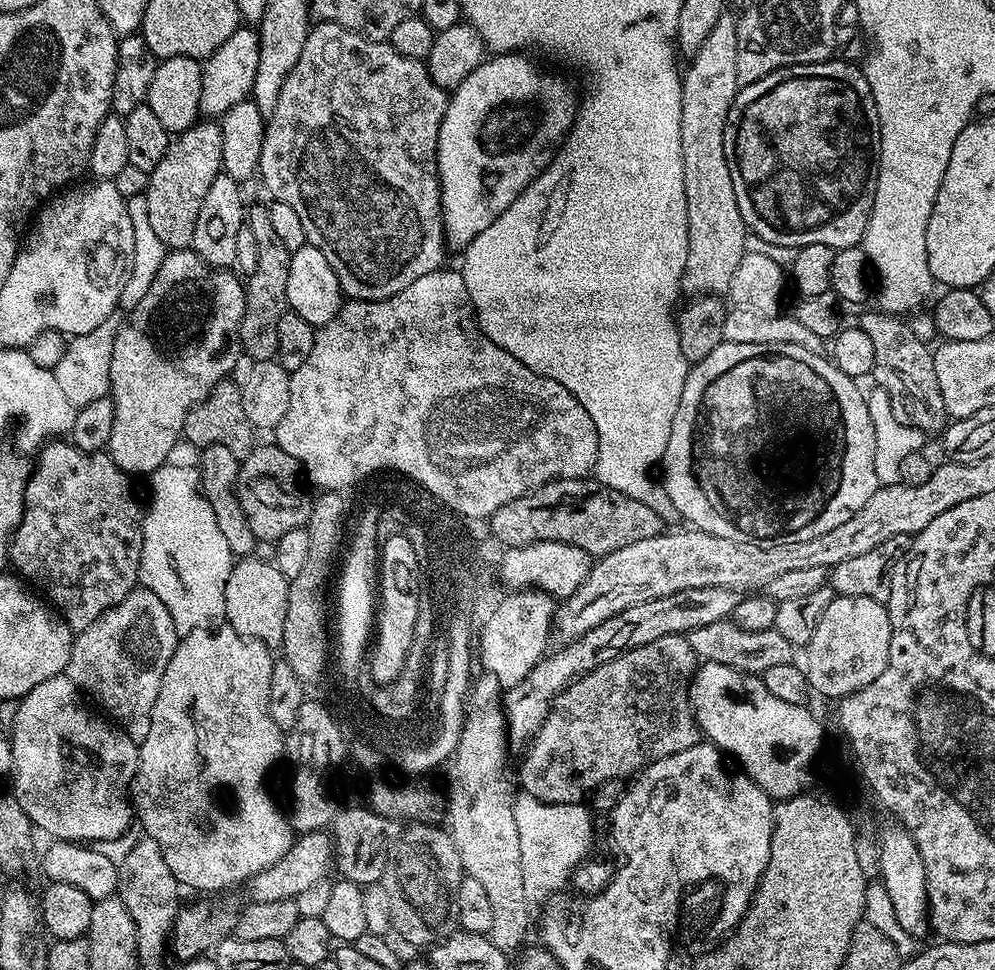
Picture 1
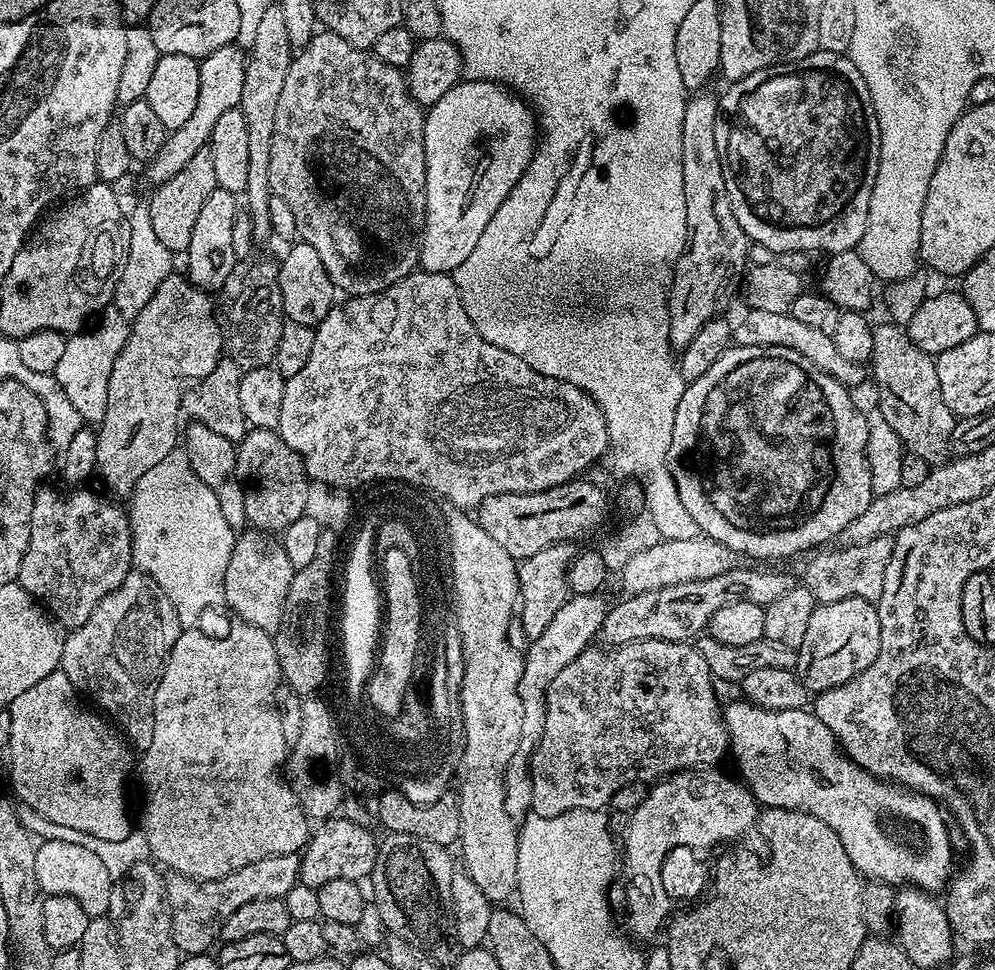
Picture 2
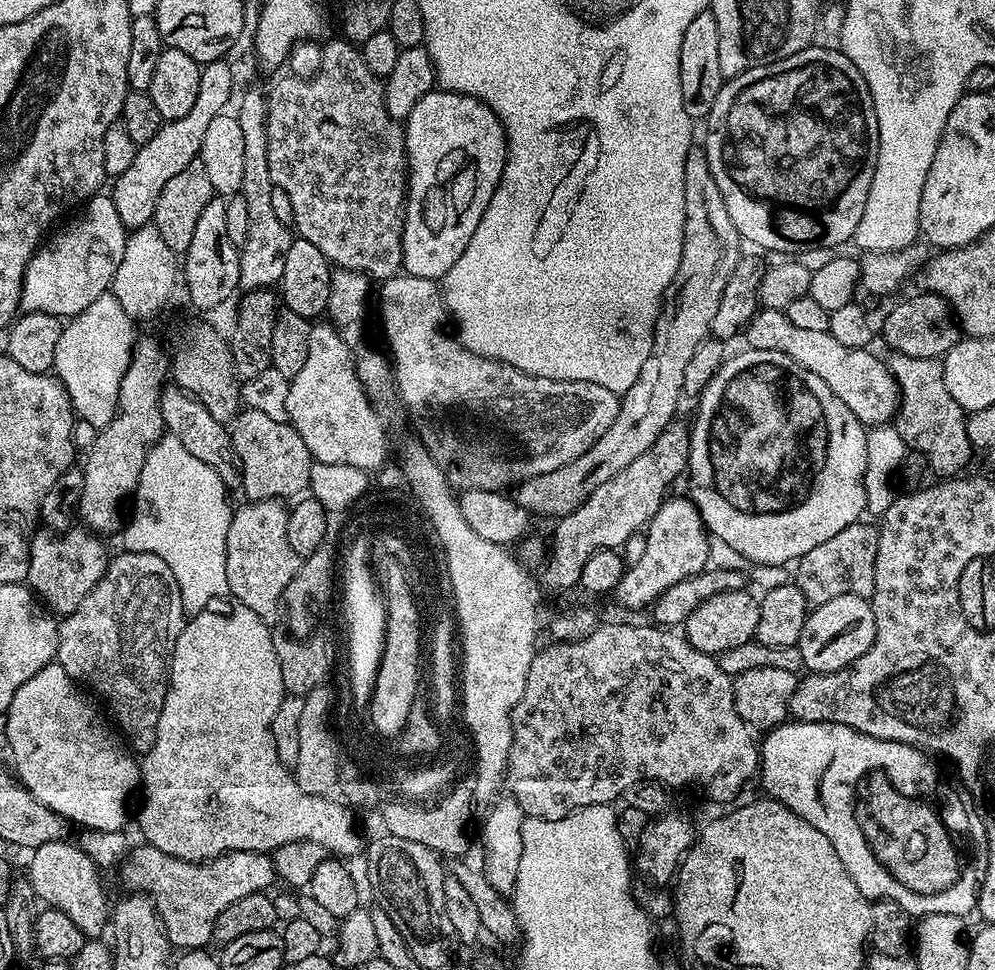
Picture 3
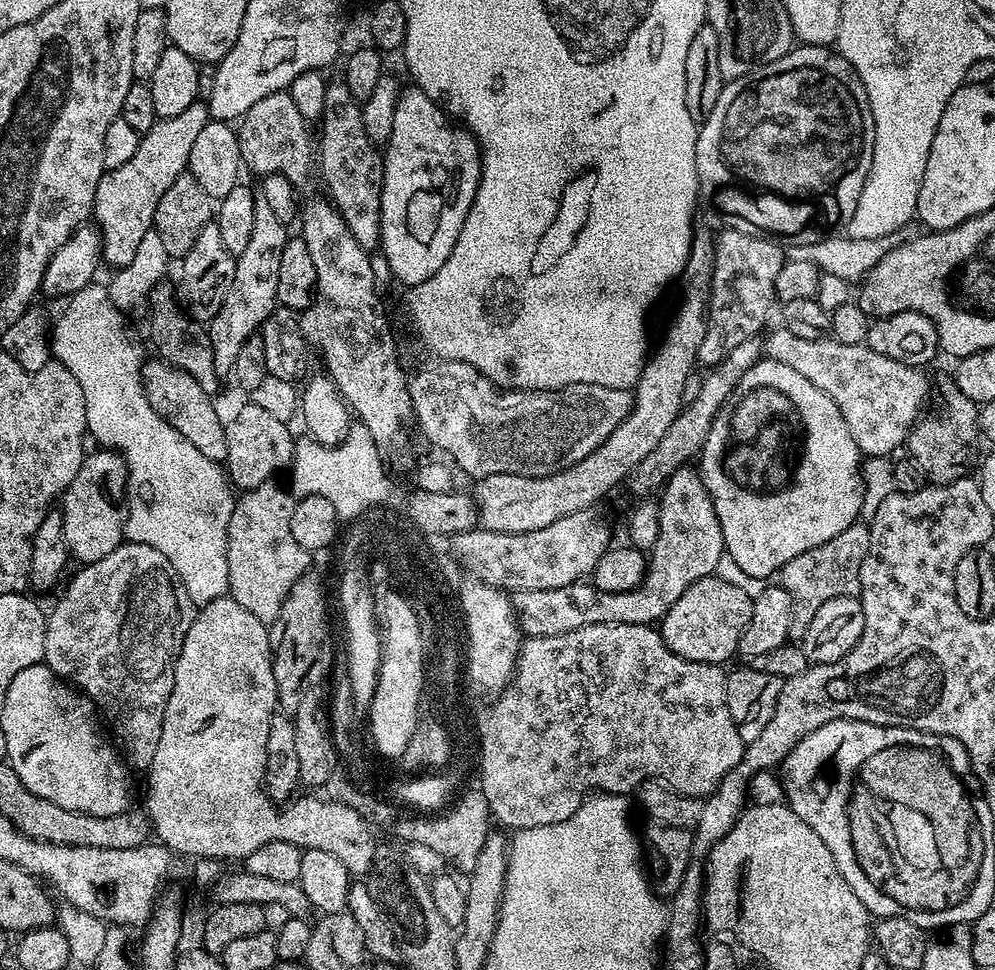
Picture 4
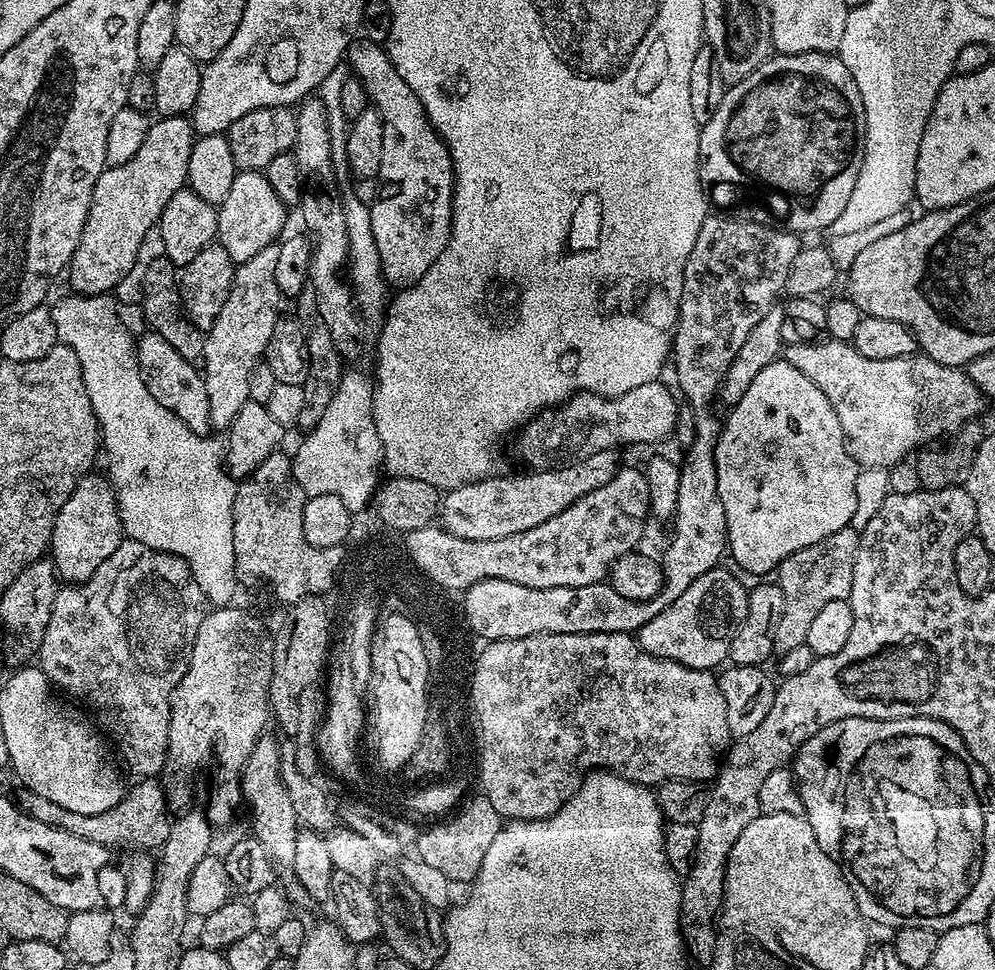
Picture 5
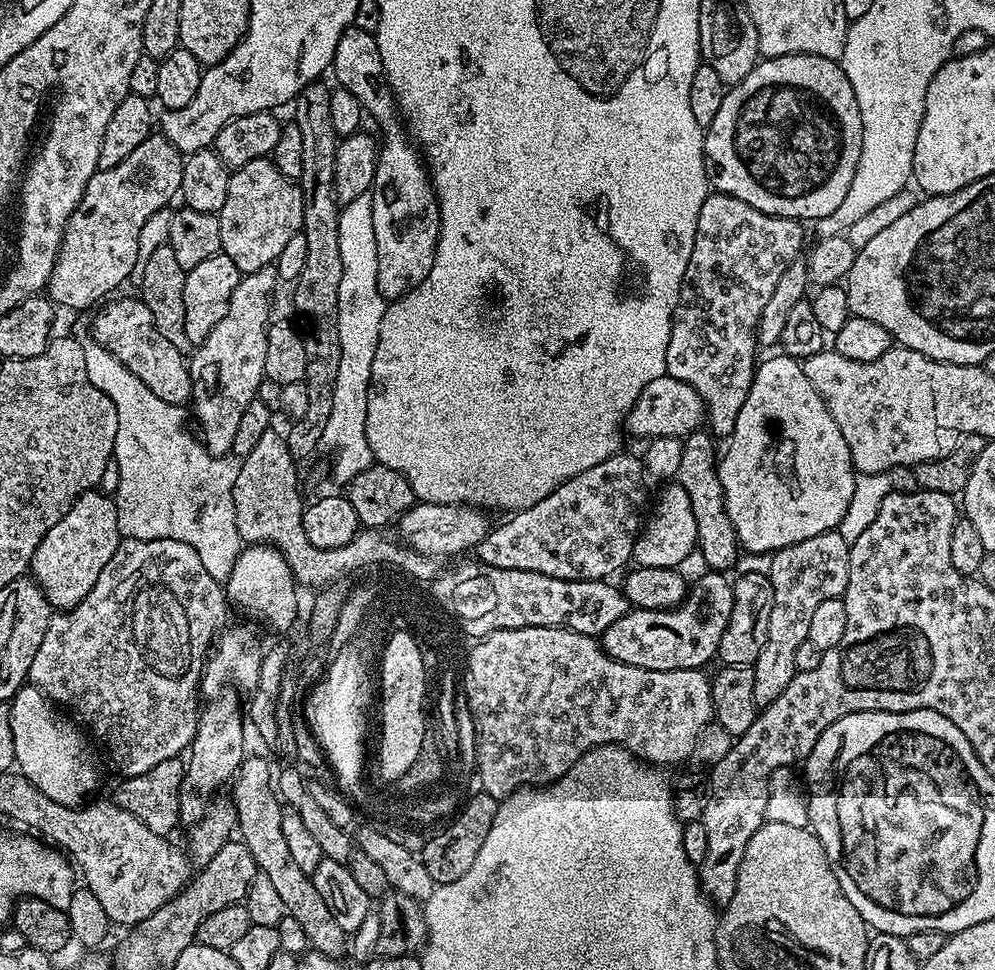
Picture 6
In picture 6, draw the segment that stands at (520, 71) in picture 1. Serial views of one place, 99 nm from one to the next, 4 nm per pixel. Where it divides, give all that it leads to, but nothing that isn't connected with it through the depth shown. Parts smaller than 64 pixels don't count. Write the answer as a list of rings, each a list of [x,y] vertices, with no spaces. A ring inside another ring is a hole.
[[[355,26],[348,28],[342,38],[338,38],[338,50],[334,50],[330,72],[336,75],[335,83],[350,90],[365,113],[373,116],[385,132],[378,148],[370,195],[374,206],[374,239],[378,241],[378,290],[385,301],[391,302],[414,290],[426,274],[430,274],[440,237],[436,191],[432,188],[423,155],[398,115],[388,80],[384,77],[375,35]]]

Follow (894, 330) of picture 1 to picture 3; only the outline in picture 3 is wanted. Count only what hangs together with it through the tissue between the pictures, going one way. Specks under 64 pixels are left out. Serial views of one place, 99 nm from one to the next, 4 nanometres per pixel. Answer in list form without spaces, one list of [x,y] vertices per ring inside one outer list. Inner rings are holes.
[[[901,352],[889,355],[886,363],[892,372],[892,377],[896,380],[896,387],[900,390],[900,406],[896,410],[894,426],[902,438],[902,442],[913,453],[924,456],[924,460],[937,472],[937,477],[952,478],[968,464],[968,459],[974,455],[974,449],[970,438],[966,434],[966,413],[958,402],[954,402],[954,397],[950,395],[950,390],[946,390],[946,378],[944,377],[944,365],[937,358],[910,358]]]

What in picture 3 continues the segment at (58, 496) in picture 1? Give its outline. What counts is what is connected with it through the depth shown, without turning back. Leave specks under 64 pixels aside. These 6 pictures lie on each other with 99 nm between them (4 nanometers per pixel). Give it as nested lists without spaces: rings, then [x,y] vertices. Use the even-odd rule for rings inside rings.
[[[73,526],[59,534],[40,530],[33,535],[26,584],[49,613],[60,618],[70,615],[78,610],[82,598],[86,598],[86,594],[90,594],[90,590],[98,586],[110,559],[110,552],[104,549],[100,540],[103,539],[97,533],[84,526]]]

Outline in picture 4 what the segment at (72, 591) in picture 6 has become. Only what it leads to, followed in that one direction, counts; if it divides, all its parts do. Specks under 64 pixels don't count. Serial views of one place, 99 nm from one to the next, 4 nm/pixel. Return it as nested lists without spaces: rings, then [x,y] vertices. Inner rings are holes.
[[[99,450],[85,456],[78,474],[74,474],[74,482],[62,493],[62,511],[64,514],[64,533],[68,543],[68,551],[73,561],[80,560],[81,565],[93,564],[106,554],[110,554],[117,546],[125,543],[124,518],[126,515],[126,493],[128,491],[128,468],[123,458],[115,450]]]

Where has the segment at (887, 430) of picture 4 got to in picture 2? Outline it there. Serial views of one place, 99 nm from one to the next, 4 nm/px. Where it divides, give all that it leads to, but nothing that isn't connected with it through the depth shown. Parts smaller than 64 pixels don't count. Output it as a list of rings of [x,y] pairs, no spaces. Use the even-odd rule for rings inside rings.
[[[748,308],[745,316],[740,321],[735,321],[732,338],[739,346],[782,346],[797,352],[806,362],[810,362],[816,368],[821,368],[827,376],[832,376],[838,383],[845,386],[853,386],[860,380],[858,365],[842,358],[834,350],[834,342],[830,336],[822,334],[822,330],[813,330],[811,326],[805,326],[797,322],[788,312],[773,314],[767,310],[754,310]]]

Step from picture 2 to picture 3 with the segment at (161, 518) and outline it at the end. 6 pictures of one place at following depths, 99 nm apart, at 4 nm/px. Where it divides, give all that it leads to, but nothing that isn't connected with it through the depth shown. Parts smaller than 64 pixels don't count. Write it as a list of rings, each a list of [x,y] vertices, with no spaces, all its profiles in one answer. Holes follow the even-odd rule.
[[[161,435],[146,454],[130,515],[122,528],[127,551],[154,554],[170,566],[188,614],[203,612],[210,601],[229,595],[226,534],[234,508],[228,505],[224,491],[224,479],[213,468],[194,458],[176,436]]]

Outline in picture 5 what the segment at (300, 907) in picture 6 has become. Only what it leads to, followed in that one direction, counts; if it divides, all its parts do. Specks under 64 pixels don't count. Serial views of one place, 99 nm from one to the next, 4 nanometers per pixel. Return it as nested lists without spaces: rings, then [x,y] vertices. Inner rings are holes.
[[[261,734],[256,739],[254,750],[250,750],[250,758],[246,758],[243,770],[240,771],[240,794],[243,803],[248,804],[248,812],[252,815],[251,835],[262,846],[266,846],[266,854],[270,854],[276,865],[279,887],[283,888],[286,898],[293,906],[309,903],[308,891],[294,874],[294,842],[301,829],[294,814],[294,806],[290,803],[290,794],[286,794],[286,782],[282,782],[282,751],[280,744],[269,734]]]

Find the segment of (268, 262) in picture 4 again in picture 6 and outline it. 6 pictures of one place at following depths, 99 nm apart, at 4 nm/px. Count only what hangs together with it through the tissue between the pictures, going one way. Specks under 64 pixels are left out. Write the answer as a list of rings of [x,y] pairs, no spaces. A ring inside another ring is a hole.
[[[275,267],[243,273],[230,294],[230,310],[222,322],[210,330],[203,344],[190,356],[187,370],[192,375],[191,407],[196,407],[199,435],[205,448],[214,456],[226,456],[234,446],[234,434],[242,422],[242,414],[252,400],[257,399],[260,383],[266,377],[266,334],[272,304],[268,299],[278,285]],[[269,315],[269,316],[268,316]],[[204,435],[204,436],[203,436]]]

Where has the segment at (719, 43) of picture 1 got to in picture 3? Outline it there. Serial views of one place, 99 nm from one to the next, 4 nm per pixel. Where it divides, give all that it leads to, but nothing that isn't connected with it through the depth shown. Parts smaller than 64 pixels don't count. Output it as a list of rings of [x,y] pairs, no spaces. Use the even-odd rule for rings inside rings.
[[[694,146],[686,154],[684,159],[684,241],[682,242],[682,258],[678,262],[678,270],[670,282],[670,286],[664,292],[664,303],[660,306],[660,313],[656,319],[656,333],[652,339],[650,358],[646,358],[641,373],[630,386],[628,392],[620,396],[620,409],[618,418],[610,422],[610,430],[586,450],[574,462],[566,462],[566,466],[558,466],[558,470],[550,470],[550,474],[538,474],[529,480],[521,480],[514,492],[514,499],[518,506],[522,506],[533,517],[552,516],[559,518],[578,510],[598,486],[604,485],[614,474],[622,474],[634,458],[638,458],[658,442],[660,435],[673,423],[676,407],[682,401],[682,378],[686,378],[686,366],[690,357],[702,342],[709,339],[712,331],[712,319],[718,314],[718,302],[722,302],[722,294],[726,282],[730,282],[730,274],[738,266],[742,259],[740,252],[742,237],[730,218],[730,210],[726,210],[726,202],[722,202],[722,190],[718,190],[718,182],[714,182],[714,174],[710,174],[710,162],[706,158],[703,147]]]

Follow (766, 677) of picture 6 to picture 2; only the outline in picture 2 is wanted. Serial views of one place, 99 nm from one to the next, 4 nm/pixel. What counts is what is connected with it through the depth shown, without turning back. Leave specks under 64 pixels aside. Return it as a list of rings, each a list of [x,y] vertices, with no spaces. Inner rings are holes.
[[[892,536],[870,538],[868,542],[857,544],[841,543],[836,546],[824,546],[813,551],[807,557],[808,565],[804,568],[803,587],[814,594],[817,604],[842,602],[842,598],[862,598],[873,602],[882,594],[882,578],[886,572],[886,562],[892,553]]]

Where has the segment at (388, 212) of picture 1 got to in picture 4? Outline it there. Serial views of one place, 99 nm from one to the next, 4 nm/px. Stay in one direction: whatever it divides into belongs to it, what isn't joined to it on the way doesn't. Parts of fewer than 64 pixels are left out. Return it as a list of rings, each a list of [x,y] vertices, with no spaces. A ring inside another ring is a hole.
[[[342,82],[328,85],[326,109],[322,121],[324,129],[320,132],[320,168],[328,175],[328,192],[336,210],[344,215],[346,226],[354,234],[354,238],[363,248],[375,249],[380,243],[380,199],[382,198],[382,182],[384,181],[384,158],[377,145],[366,134],[366,126],[362,120],[361,101],[355,100],[348,87]],[[275,92],[262,102],[254,102],[239,121],[240,158],[245,169],[257,172],[263,178],[270,174],[282,174],[294,185],[303,185],[312,168],[312,136],[308,133],[309,121],[302,118],[294,98],[287,92]]]

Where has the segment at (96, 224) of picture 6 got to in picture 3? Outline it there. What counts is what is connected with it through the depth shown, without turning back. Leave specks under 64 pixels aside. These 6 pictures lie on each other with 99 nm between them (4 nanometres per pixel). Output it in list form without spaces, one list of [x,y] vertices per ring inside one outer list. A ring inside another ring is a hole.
[[[215,60],[203,65],[200,70],[198,99],[187,112],[186,118],[166,120],[158,134],[150,138],[150,142],[137,147],[134,162],[130,162],[130,170],[115,177],[113,184],[116,185],[110,189],[110,195],[125,229],[141,228],[143,224],[153,223],[152,215],[158,206],[158,194],[162,194],[166,182],[170,182],[174,174],[182,174],[182,170],[197,163],[202,138],[206,138],[210,122],[214,122],[214,118],[227,109],[224,107],[232,96],[232,72],[234,73],[233,65],[224,60]]]

